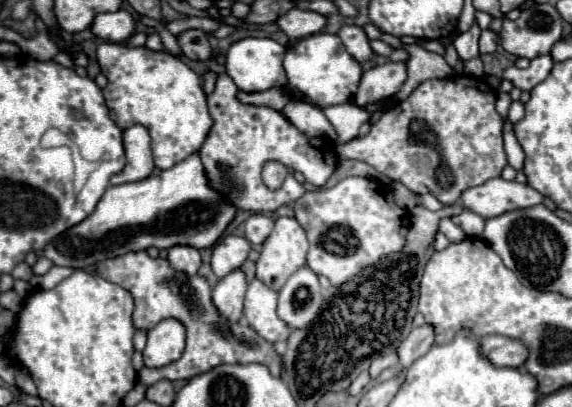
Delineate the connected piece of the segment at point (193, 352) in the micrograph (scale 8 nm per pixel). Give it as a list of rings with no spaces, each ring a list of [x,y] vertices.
[[[129,251],[129,255],[105,259],[97,263],[97,271],[103,279],[117,283],[131,293],[135,301],[135,329],[149,331],[163,319],[177,319],[187,331],[187,345],[183,355],[165,367],[153,369],[151,373],[141,373],[139,383],[143,387],[151,387],[161,379],[191,379],[223,363],[263,363],[275,377],[283,375],[283,361],[281,355],[275,351],[275,345],[261,339],[261,335],[257,335],[257,331],[253,331],[249,325],[231,323],[229,319],[225,319],[213,305],[213,289],[203,275],[185,275],[173,269],[167,259],[149,257],[147,251]]]

